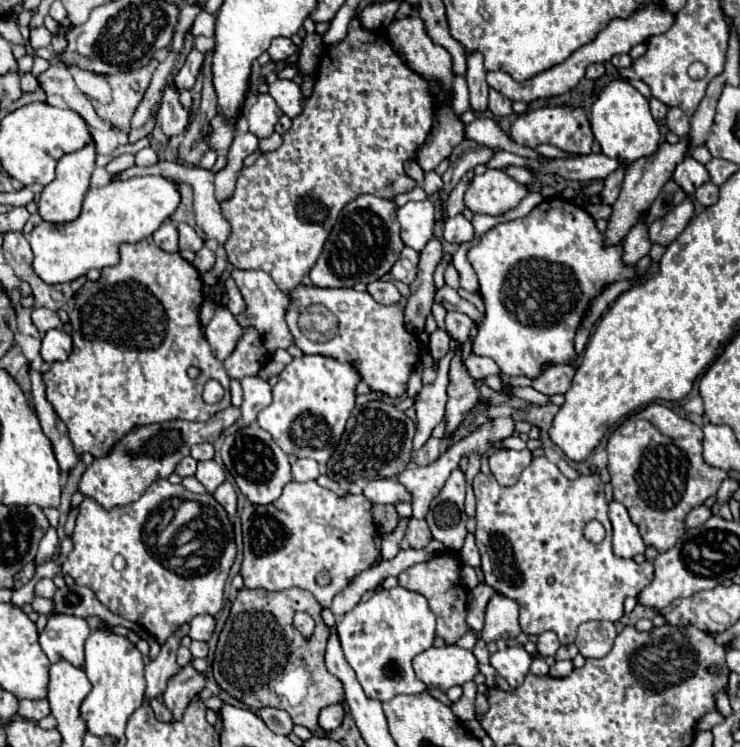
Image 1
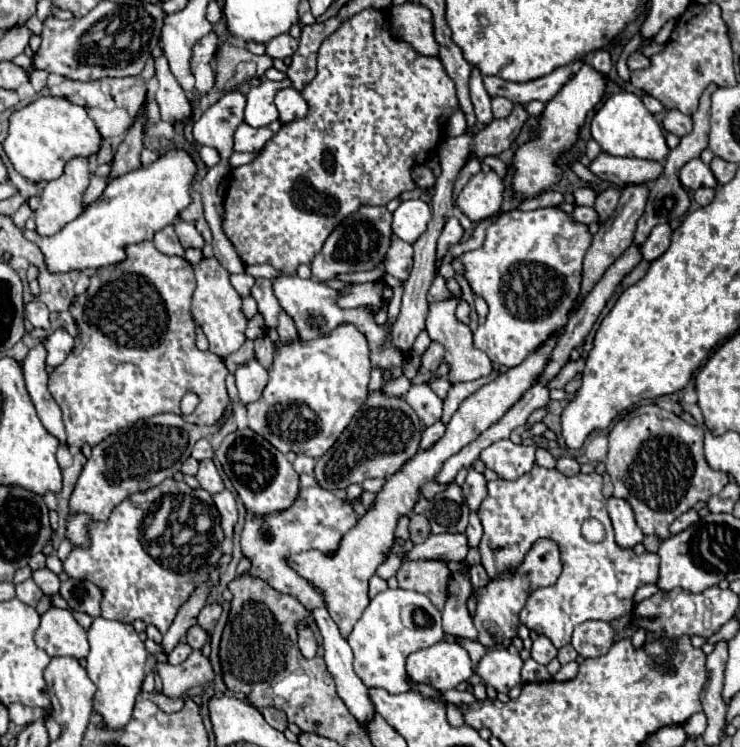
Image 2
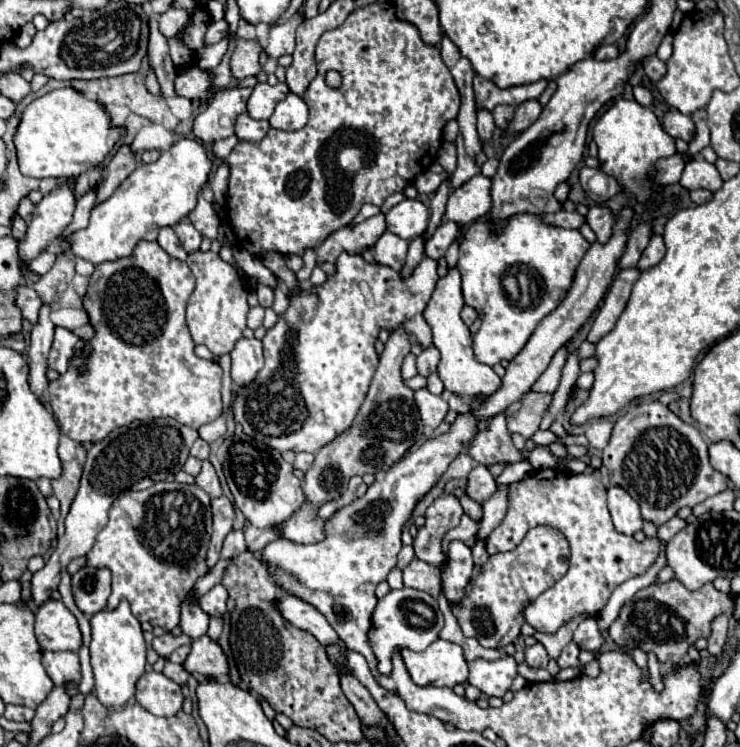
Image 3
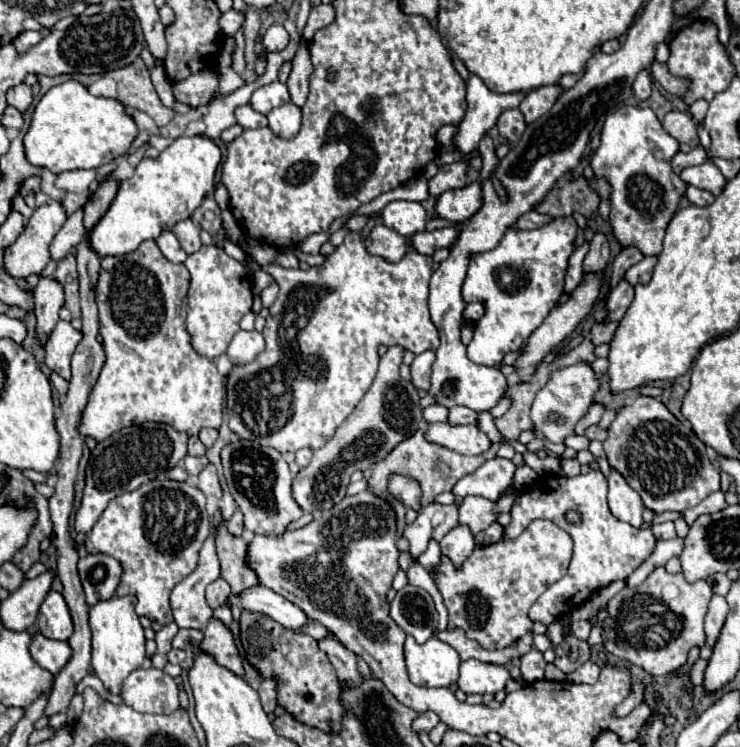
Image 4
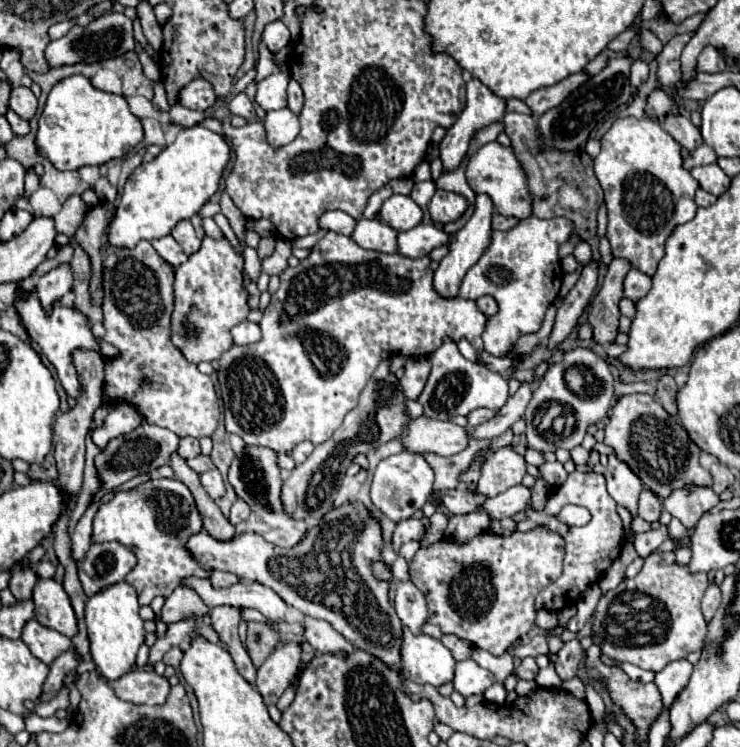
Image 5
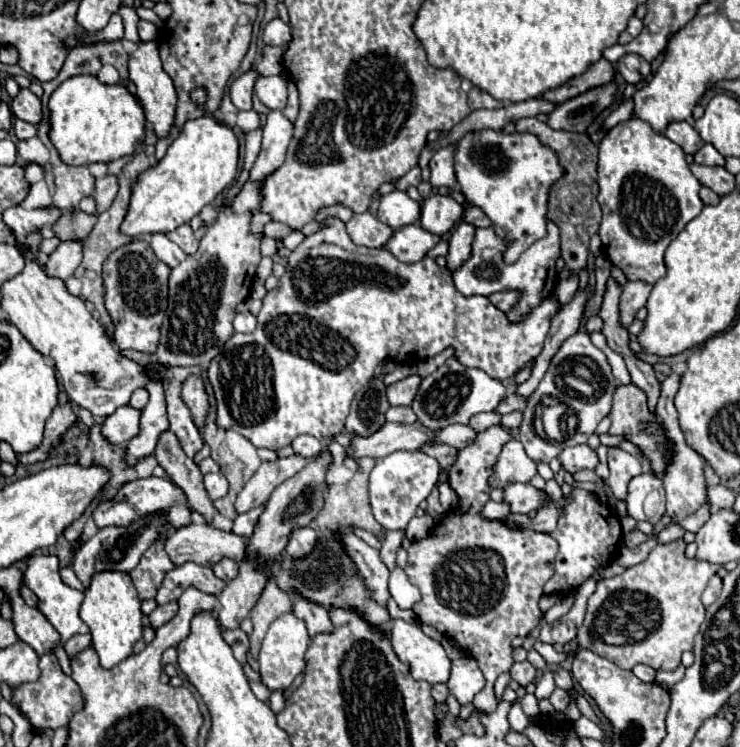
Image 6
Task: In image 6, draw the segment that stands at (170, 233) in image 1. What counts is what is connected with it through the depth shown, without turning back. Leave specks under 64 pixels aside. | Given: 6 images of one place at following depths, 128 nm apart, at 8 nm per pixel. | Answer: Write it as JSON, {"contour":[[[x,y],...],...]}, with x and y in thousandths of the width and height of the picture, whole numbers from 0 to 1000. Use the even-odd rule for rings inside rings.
{"contour":[[[205,313],[203,329],[205,329],[208,340],[211,340],[222,353],[227,353],[230,359],[241,356],[241,353],[251,345],[251,340],[243,335],[243,329],[235,327],[224,313]]]}

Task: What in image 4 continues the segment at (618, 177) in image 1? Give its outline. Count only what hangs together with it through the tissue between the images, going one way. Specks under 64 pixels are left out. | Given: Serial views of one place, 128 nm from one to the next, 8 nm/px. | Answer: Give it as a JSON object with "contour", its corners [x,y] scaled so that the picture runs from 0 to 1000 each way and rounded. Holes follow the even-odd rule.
{"contour":[[[805,311],[797,324],[797,337],[789,348],[789,364],[814,364],[824,345],[824,329],[814,311]]]}

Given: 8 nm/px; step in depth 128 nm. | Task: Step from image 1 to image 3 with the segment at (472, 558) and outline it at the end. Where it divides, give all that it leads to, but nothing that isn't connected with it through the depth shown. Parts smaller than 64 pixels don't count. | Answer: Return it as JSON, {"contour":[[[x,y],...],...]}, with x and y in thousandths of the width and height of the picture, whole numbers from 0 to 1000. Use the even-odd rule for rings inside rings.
{"contour":[[[630,661],[622,664],[622,675],[627,680],[627,685],[641,696],[641,699],[651,699],[651,677],[643,675],[641,669],[635,669]]]}

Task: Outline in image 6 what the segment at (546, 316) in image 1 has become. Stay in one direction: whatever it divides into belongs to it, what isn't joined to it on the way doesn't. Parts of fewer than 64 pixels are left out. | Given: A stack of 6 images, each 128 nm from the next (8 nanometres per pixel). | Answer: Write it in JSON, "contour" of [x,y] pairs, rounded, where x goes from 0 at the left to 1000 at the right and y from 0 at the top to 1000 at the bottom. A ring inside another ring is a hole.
{"contour":[[[741,295],[738,300],[741,313],[722,324],[714,335],[708,335],[695,353],[681,351],[681,335],[689,321],[676,319],[665,305],[646,305],[643,308],[643,321],[638,329],[638,345],[611,367],[614,383],[622,394],[627,396],[662,396],[668,391],[684,391],[684,388],[700,388],[703,402],[700,402],[700,415],[689,415],[689,428],[703,428],[719,418],[732,402],[746,396],[749,383],[751,383],[751,345],[757,343],[757,311],[754,303]]]}

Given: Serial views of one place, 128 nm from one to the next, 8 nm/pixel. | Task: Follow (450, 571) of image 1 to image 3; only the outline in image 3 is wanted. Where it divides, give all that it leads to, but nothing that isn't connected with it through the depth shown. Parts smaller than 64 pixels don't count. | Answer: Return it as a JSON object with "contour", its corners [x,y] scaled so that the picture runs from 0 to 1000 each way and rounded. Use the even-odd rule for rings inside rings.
{"contour":[[[559,747],[546,763],[546,784],[562,787],[562,790],[573,790],[581,798],[592,801],[597,793],[597,774],[595,774],[595,760],[576,755],[565,747]]]}

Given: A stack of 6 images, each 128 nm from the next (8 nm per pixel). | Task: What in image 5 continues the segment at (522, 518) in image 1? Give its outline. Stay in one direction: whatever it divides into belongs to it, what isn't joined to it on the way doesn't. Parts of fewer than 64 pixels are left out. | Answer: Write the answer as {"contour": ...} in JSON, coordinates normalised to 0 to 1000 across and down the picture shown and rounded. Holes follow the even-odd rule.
{"contour":[[[773,632],[762,648],[749,651],[743,659],[746,661],[741,664],[741,672],[738,672],[735,683],[727,685],[727,683],[719,680],[719,675],[711,677],[711,691],[714,693],[708,699],[700,699],[697,710],[711,712],[711,710],[719,710],[722,704],[738,704],[738,707],[743,707],[749,712],[757,712],[759,720],[765,723],[765,747],[762,747],[759,771],[749,782],[743,782],[738,790],[732,790],[724,798],[724,806],[722,806],[724,817],[754,819],[759,814],[768,814],[768,811],[778,809],[784,795],[797,782],[803,782],[824,760],[824,755],[838,744],[838,736],[843,731],[843,707],[841,707],[841,696],[838,696],[838,691],[832,685],[832,672],[819,659],[819,643],[816,643],[814,635],[805,635],[805,632],[795,632],[795,635]],[[765,675],[778,675],[778,677],[795,680],[797,688],[800,688],[800,696],[795,699],[795,704],[770,707],[770,704],[759,701],[754,696],[754,685]]]}

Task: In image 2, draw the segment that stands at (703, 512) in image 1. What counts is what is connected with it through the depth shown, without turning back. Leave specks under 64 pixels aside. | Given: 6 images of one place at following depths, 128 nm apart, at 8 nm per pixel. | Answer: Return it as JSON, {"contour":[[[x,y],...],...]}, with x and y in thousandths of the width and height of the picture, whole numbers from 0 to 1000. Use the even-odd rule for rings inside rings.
{"contour":[[[930,683],[927,688],[922,688],[919,693],[914,693],[914,696],[911,696],[911,701],[908,701],[905,712],[908,712],[908,715],[916,715],[916,712],[927,710],[930,704],[935,704],[935,701],[938,701],[938,699],[943,699],[943,696],[946,696],[943,685],[941,685],[941,683]]]}

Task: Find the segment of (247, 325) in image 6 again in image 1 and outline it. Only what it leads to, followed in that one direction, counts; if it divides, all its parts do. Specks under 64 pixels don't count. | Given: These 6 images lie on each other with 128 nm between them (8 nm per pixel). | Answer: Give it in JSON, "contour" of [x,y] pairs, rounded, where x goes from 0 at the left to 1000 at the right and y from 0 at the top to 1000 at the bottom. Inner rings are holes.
{"contour":[[[332,503],[324,514],[330,522],[330,538],[324,546],[327,565],[330,570],[338,570],[346,562],[349,552],[368,538],[368,522],[365,522],[365,514],[349,503]]]}

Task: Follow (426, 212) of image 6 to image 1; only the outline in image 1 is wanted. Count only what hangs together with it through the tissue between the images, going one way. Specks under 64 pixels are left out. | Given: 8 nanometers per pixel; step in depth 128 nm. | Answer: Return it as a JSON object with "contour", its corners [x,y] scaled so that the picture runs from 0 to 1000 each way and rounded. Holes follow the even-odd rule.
{"contour":[[[659,228],[651,236],[643,236],[630,254],[627,270],[641,286],[681,286],[697,278],[714,260],[708,246],[700,246],[695,238],[681,230]]]}

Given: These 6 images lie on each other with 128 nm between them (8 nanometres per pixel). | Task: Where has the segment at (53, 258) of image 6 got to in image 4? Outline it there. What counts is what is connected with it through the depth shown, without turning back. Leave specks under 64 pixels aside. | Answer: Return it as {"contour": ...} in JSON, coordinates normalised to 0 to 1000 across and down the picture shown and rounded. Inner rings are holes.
{"contour":[[[57,372],[51,378],[51,386],[46,388],[46,402],[49,402],[49,458],[54,463],[59,463],[59,458],[65,455],[65,447],[73,442],[76,431],[78,431],[78,418],[86,407],[86,388],[81,386],[81,380],[76,380],[76,375],[70,372]]]}

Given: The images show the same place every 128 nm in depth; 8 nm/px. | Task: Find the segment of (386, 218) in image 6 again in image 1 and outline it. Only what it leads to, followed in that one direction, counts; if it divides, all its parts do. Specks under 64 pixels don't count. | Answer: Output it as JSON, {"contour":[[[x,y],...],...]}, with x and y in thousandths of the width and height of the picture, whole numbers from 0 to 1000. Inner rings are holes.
{"contour":[[[581,268],[551,270],[538,281],[538,297],[546,327],[570,337],[586,316],[586,273]]]}

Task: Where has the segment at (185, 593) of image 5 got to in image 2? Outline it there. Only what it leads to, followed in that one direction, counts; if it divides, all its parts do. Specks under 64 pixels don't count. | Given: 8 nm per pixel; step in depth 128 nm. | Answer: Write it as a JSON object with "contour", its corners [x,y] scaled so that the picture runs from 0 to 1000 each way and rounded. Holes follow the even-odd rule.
{"contour":[[[300,656],[289,661],[289,675],[300,691],[300,707],[305,720],[314,720],[314,707],[322,697],[322,683],[319,667],[311,656]],[[259,838],[257,843],[254,843],[254,862],[259,865],[259,870],[273,870],[273,865],[278,862],[278,857],[281,857],[281,849],[273,843],[273,841],[265,841],[265,838]]]}

